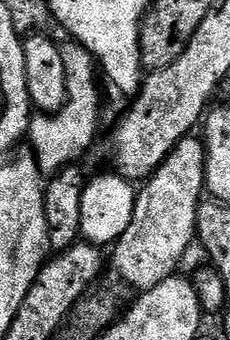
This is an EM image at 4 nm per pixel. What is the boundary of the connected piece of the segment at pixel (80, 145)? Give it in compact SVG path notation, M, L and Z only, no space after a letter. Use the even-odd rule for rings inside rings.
M75 42L67 43L60 44L62 66L66 66L65 102L55 114L33 115L31 122L28 124L26 140L27 143L32 143L31 155L36 163L40 165L41 173L44 174L55 174L63 168L75 165L77 163L76 159L91 146L92 139L96 136L96 123L100 120L100 88L96 85L96 72L98 76L96 60L90 54L90 50L86 50L86 46Z

